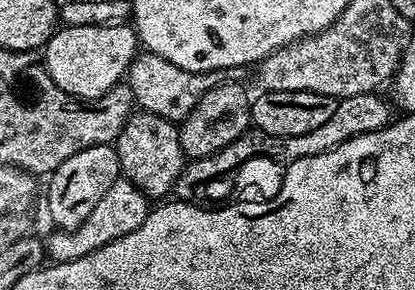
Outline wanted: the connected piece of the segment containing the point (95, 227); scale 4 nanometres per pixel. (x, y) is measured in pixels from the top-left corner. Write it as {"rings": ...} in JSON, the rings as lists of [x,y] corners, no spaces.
{"rings":[[[122,177],[118,181],[114,181],[114,185],[110,185],[106,197],[102,197],[102,201],[98,201],[98,205],[94,205],[94,213],[90,213],[90,217],[86,217],[86,221],[82,221],[82,225],[78,225],[78,229],[73,231],[56,229],[53,230],[52,236],[47,236],[47,258],[52,263],[69,263],[78,257],[86,257],[86,253],[94,253],[98,249],[102,249],[102,245],[106,245],[118,237],[126,237],[126,233],[134,233],[134,229],[138,229],[138,225],[142,225],[142,221],[146,221],[149,210],[149,196],[138,190],[129,179]]]}

